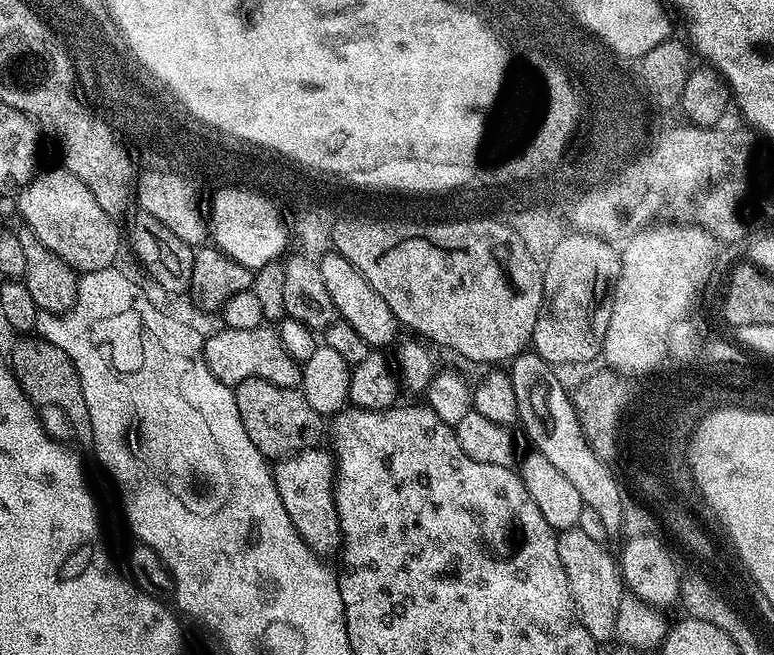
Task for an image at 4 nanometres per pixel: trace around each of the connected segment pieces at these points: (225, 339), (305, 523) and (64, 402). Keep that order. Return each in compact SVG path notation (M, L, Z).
M261 326L250 330L221 327L219 331L213 336L204 336L203 348L206 366L218 382L235 386L246 382L246 378L262 378L266 382L274 382L274 386L300 387L301 365L286 354L275 327Z
M317 446L315 448L307 448L306 451L301 452L295 456L287 457L275 465L274 468L274 477L276 479L276 490L280 497L282 498L282 506L286 506L286 514L290 516L290 522L297 535L304 540L304 545L311 551L315 553L316 556L320 558L328 558L326 556L330 555L332 551L339 549L342 544L342 537L340 535L340 519L336 513L336 497L334 495L334 456L331 451L323 452L323 447Z
M39 338L17 340L20 341L12 348L10 367L26 398L37 409L53 408L68 419L68 424L51 425L50 432L53 437L64 442L72 439L76 444L87 445L92 439L90 410L86 410L86 398L82 398L82 386L74 362L62 350L58 350L58 346L45 340Z

